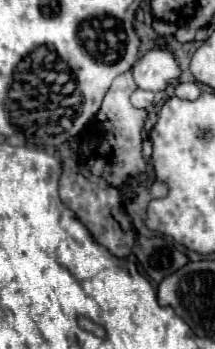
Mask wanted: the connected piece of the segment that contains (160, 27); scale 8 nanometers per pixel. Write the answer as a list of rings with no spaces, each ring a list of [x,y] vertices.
[[[154,19],[154,21],[152,21],[152,29],[154,29],[156,37],[166,37],[166,35],[174,35],[178,27],[172,25],[172,23],[166,23],[166,21],[162,21],[162,19]]]

